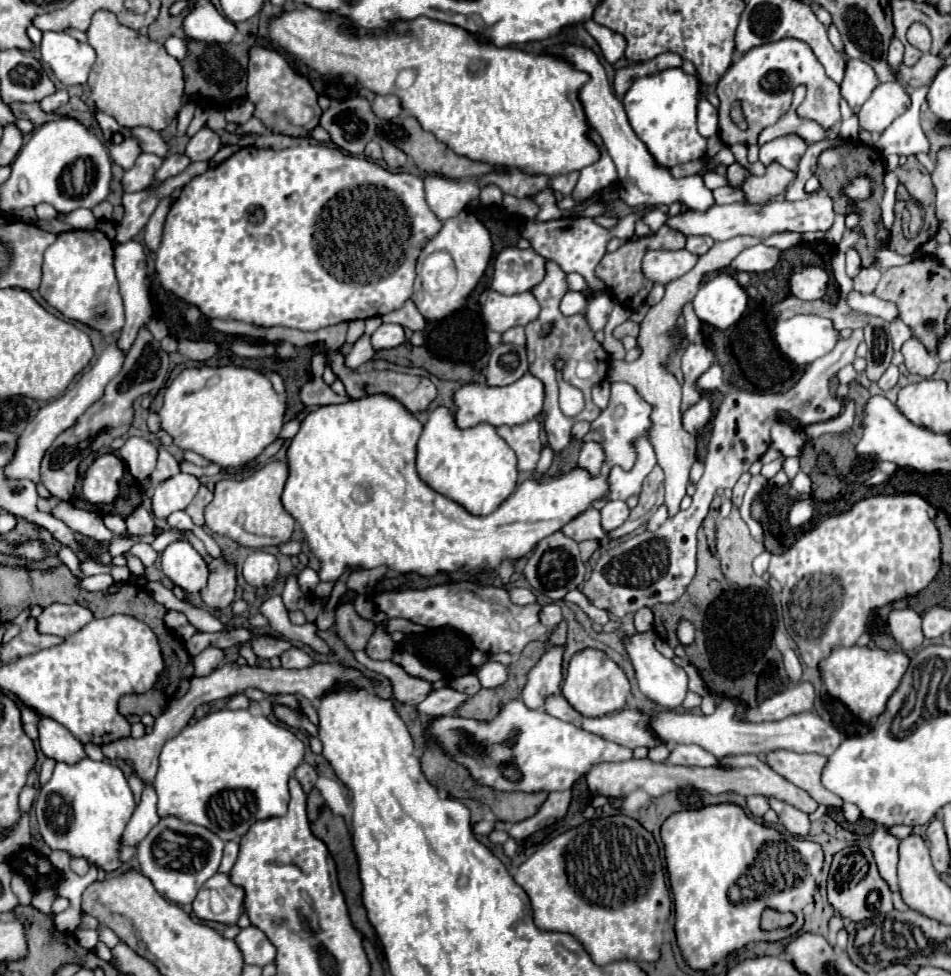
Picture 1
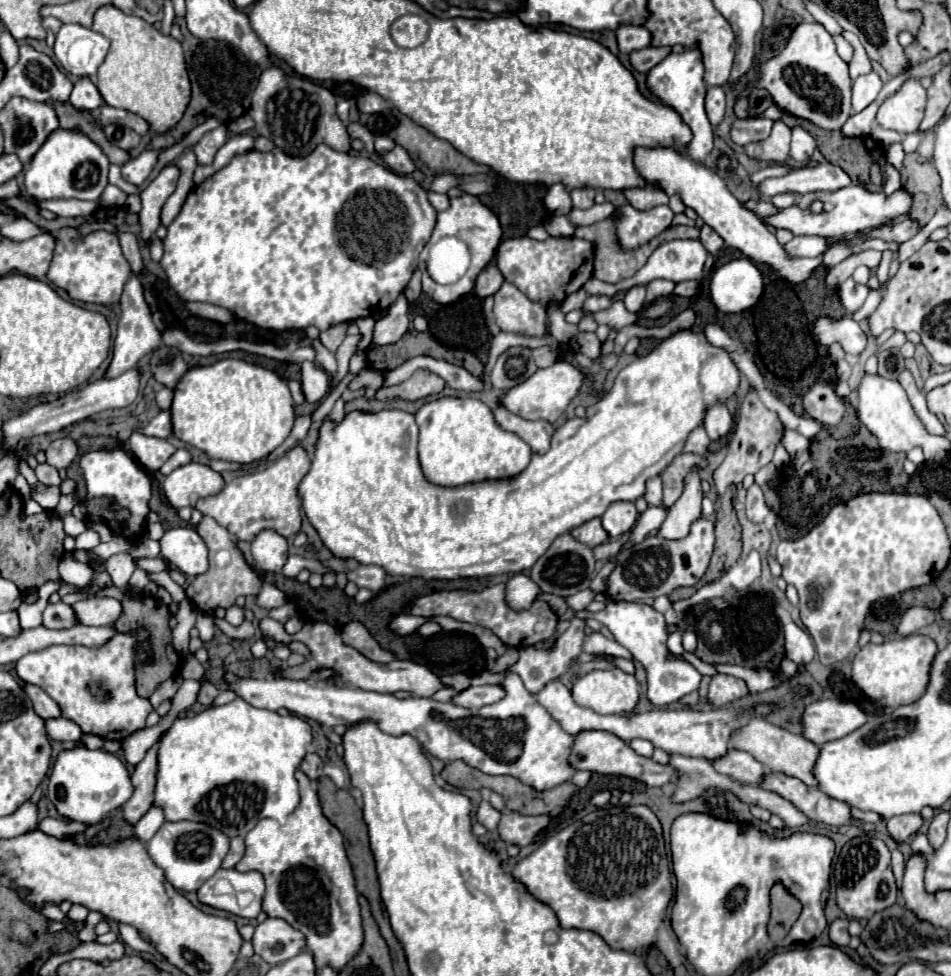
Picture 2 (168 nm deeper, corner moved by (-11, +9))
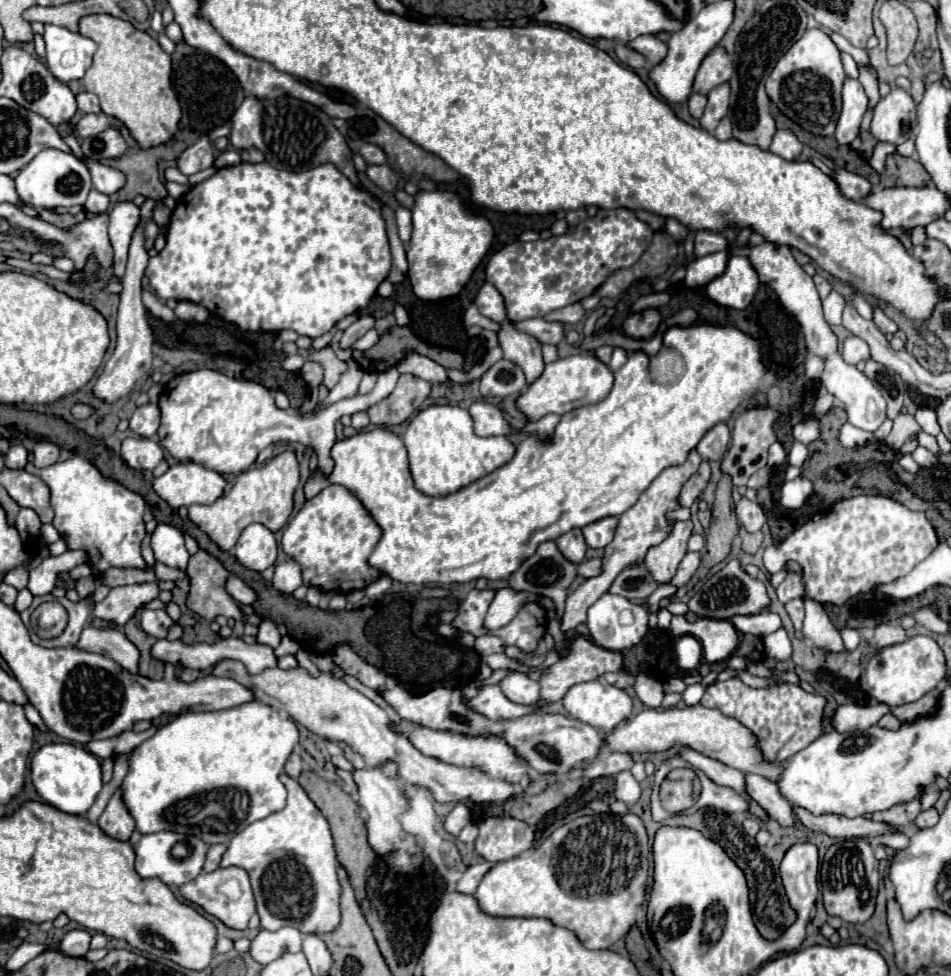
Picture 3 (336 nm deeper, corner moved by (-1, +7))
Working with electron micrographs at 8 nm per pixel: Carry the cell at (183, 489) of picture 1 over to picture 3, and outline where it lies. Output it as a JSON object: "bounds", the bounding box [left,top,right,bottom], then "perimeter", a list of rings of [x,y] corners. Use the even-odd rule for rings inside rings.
{"bounds":[154,462,226,508],"perimeter":[[[180,462],[154,480],[156,494],[172,508],[192,504],[212,504],[224,490],[226,480],[196,462]]]}

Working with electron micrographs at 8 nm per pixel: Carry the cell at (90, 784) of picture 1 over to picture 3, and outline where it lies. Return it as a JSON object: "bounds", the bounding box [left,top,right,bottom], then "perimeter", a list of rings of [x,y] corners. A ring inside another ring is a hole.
{"bounds":[32,744,102,816],"perimeter":[[[48,744],[32,756],[32,782],[42,800],[66,814],[84,816],[102,790],[100,762],[84,748],[74,744]]]}

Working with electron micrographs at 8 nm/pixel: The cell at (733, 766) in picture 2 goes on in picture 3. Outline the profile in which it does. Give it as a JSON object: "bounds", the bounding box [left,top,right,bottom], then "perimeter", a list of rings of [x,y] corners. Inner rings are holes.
{"bounds":[744,774,796,826],"perimeter":[[[744,774],[746,776],[746,792],[772,816],[780,822],[780,826],[792,826],[796,816],[792,814],[790,802],[780,794],[778,786],[764,776]]]}

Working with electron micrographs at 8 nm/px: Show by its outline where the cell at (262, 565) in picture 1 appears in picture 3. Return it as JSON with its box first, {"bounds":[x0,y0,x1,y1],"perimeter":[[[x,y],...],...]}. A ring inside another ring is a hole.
{"bounds":[234,524,278,572],"perimeter":[[[250,524],[248,528],[244,528],[234,546],[236,560],[242,566],[256,572],[264,572],[268,566],[272,566],[276,562],[276,554],[278,554],[276,538],[262,524]]]}

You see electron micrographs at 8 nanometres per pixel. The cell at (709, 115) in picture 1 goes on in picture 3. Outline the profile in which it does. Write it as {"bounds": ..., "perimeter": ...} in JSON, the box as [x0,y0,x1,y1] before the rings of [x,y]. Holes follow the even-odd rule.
{"bounds":[688,94,708,120],"perimeter":[[[692,94],[690,96],[690,100],[688,100],[688,108],[690,108],[690,114],[696,118],[696,120],[700,120],[702,118],[702,112],[704,112],[704,108],[706,108],[706,102],[708,102],[708,98],[704,96],[704,94]]]}

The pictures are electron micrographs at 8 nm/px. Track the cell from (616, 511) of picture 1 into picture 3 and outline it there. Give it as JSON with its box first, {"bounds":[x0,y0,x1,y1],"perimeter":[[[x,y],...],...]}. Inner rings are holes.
{"bounds":[582,516,618,548],"perimeter":[[[606,516],[602,520],[596,520],[588,526],[582,528],[584,532],[584,538],[586,538],[586,544],[590,548],[604,548],[612,542],[614,538],[614,530],[618,526],[618,518],[616,516]]]}

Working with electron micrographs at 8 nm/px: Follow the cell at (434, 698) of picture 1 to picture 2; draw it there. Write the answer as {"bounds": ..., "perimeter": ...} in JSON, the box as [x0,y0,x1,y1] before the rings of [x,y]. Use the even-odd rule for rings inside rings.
{"bounds":[454,684,506,710],"perimeter":[[[492,684],[470,686],[470,688],[462,690],[458,698],[454,698],[454,704],[470,708],[470,710],[478,710],[480,706],[488,706],[488,704],[500,702],[504,698],[504,694],[506,694],[506,690],[502,686],[496,686],[496,684],[494,686]]]}

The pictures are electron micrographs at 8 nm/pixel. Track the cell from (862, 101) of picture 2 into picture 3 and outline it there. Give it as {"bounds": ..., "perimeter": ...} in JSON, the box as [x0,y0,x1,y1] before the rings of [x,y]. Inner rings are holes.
{"bounds":[836,78,868,144],"perimeter":[[[846,78],[844,88],[842,88],[842,98],[844,98],[844,106],[842,106],[842,114],[838,118],[836,140],[840,144],[850,144],[858,136],[860,122],[862,122],[862,116],[868,106],[868,98],[864,94],[862,84],[854,78]]]}

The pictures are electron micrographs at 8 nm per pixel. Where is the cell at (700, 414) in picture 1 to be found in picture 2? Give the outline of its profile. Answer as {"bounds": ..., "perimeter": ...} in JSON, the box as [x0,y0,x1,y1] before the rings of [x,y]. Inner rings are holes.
{"bounds":[704,404,732,440],"perimeter":[[[718,404],[706,414],[704,428],[706,428],[706,434],[710,436],[710,440],[718,440],[718,438],[724,438],[730,434],[732,414],[728,412],[726,404]]]}

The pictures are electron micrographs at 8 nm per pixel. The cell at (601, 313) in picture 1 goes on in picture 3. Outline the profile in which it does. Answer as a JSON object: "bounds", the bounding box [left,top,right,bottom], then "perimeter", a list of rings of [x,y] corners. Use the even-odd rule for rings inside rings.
{"bounds":[544,302,584,324],"perimeter":[[[576,302],[576,304],[570,304],[570,306],[566,306],[566,308],[560,308],[560,310],[554,310],[554,312],[550,312],[548,316],[544,316],[546,320],[558,320],[558,322],[564,322],[564,324],[576,324],[578,320],[582,320],[584,318],[584,308],[580,306],[580,302]]]}

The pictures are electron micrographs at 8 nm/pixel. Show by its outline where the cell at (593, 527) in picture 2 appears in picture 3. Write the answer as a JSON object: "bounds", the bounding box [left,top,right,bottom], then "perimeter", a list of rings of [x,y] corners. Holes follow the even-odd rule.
{"bounds":[556,528,588,564],"perimeter":[[[574,528],[574,530],[566,532],[566,534],[562,534],[562,536],[556,540],[556,544],[558,544],[560,552],[562,552],[568,560],[574,560],[574,564],[580,564],[580,562],[584,560],[584,556],[586,556],[586,550],[588,550],[586,540],[584,540],[580,528]]]}

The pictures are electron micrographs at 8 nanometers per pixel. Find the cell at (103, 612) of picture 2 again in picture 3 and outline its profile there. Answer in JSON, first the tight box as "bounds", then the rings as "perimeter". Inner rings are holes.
{"bounds":[92,582,158,628],"perimeter":[[[158,582],[152,584],[144,584],[144,586],[118,586],[112,588],[110,594],[94,604],[92,608],[92,618],[98,620],[106,620],[110,624],[116,624],[122,628],[122,624],[126,624],[126,620],[130,620],[138,606],[156,598],[158,596]]]}

